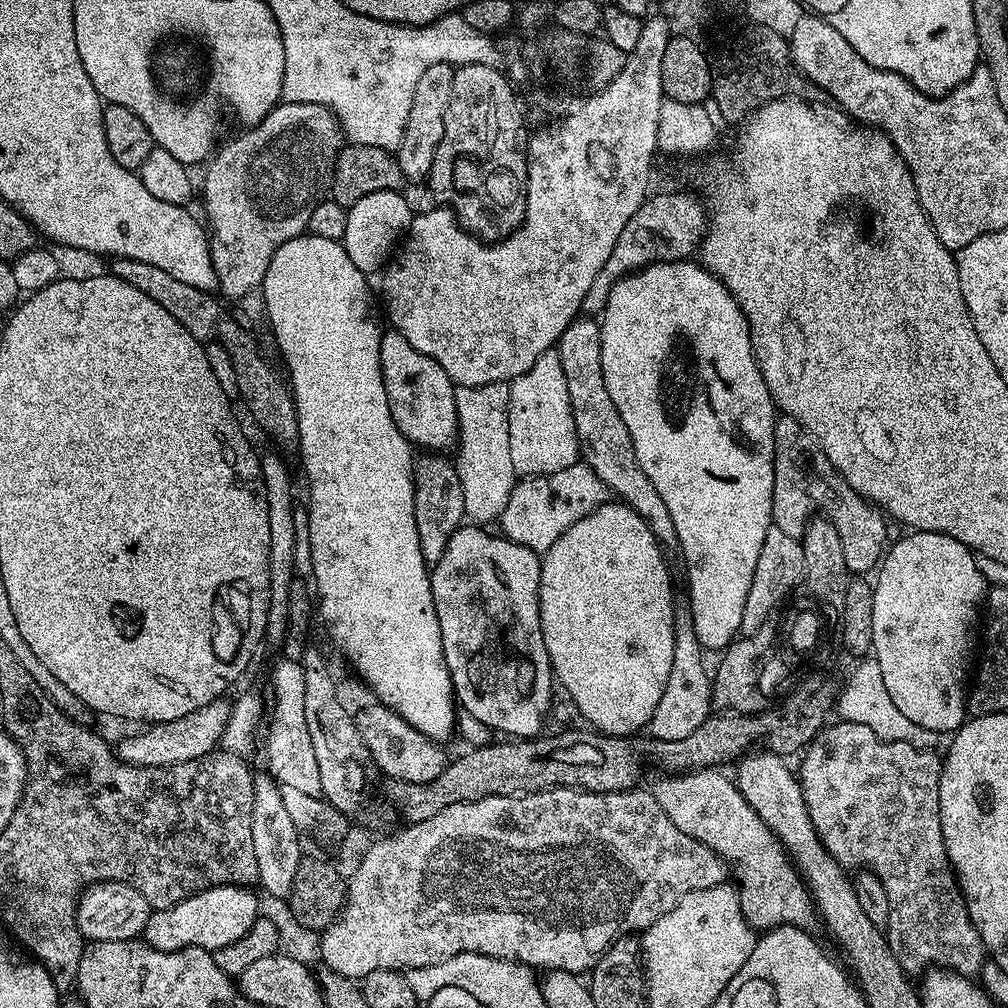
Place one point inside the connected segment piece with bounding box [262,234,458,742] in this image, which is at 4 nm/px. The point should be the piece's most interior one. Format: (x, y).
(375, 588)

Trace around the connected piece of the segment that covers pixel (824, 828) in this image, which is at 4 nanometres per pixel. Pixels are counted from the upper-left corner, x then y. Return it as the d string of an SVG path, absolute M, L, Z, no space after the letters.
M840 720L836 724L829 723L816 739L804 749L800 768L798 767L798 779L800 789L804 795L804 801L808 807L808 813L812 819L812 825L820 836L820 841L826 846L826 850L840 863L846 870L867 870L881 880L885 887L886 897L889 899L889 922L886 932L894 941L896 957L898 962L909 974L923 974L929 968L935 966L945 970L960 973L961 976L969 978L975 977L979 973L980 967L986 961L984 943L974 926L974 922L968 913L968 907L964 901L964 895L960 892L960 884L956 881L956 871L952 869L950 858L946 854L946 842L942 838L942 822L940 821L940 803L938 802L938 786L940 785L940 766L942 763L939 755L935 751L926 748L915 748L906 742L890 742L878 738L874 730L867 726L858 726L858 722Z

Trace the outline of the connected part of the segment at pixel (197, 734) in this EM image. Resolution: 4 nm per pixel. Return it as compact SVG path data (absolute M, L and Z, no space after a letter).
M221 698L194 710L194 714L186 714L186 718L174 718L174 722L162 722L145 727L145 732L137 736L124 736L114 744L114 753L119 760L134 766L161 768L171 764L190 762L194 758L202 758L217 751L224 739L224 731L230 722L232 704Z

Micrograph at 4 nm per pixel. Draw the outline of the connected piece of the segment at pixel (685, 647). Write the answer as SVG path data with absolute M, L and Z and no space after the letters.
M676 562L671 565L672 583L676 585L672 590L672 613L674 614L674 662L670 666L670 678L666 678L666 690L662 698L658 698L658 706L652 715L650 732L657 740L677 740L690 738L702 722L713 711L712 703L712 676L710 668L704 665L705 649L698 642L698 634L694 634L694 618L688 609L687 587L680 586L685 583L686 573L683 563Z

